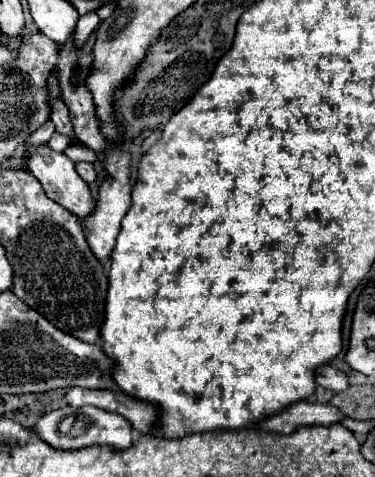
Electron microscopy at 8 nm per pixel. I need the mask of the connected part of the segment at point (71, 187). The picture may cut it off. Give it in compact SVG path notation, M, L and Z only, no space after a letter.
M46 145L44 147L36 147L36 149L30 151L30 165L28 167L30 167L30 173L42 183L46 195L52 201L56 201L58 205L62 205L66 211L76 215L80 223L84 223L84 219L94 211L96 201L94 201L94 197L90 193L90 187L84 185L82 177L74 169L74 161L68 159L64 153L50 151Z

